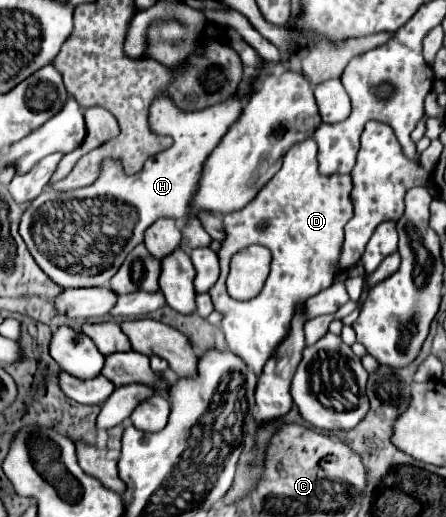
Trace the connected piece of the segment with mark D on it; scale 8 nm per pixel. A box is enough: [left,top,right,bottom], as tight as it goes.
[210,138,352,374]

